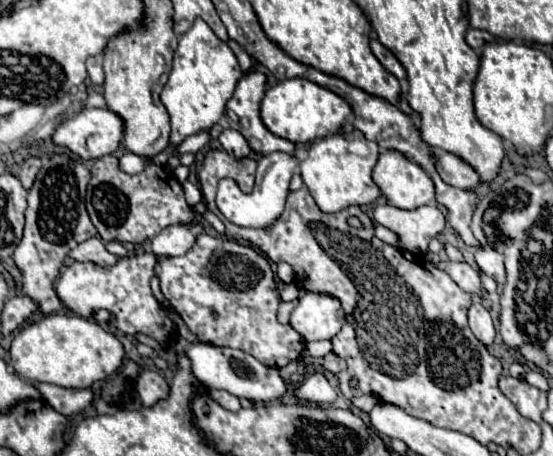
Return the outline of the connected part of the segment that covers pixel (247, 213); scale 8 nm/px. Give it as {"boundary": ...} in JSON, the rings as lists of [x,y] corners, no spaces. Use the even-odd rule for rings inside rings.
{"boundary":[[[269,153],[259,159],[257,173],[265,173],[261,181],[255,183],[253,191],[249,195],[243,195],[239,185],[233,179],[221,179],[217,189],[217,209],[235,225],[241,227],[269,227],[269,223],[275,223],[281,217],[281,211],[285,207],[285,199],[289,193],[289,181],[293,171],[297,169],[299,161],[295,155],[289,153]]]}

